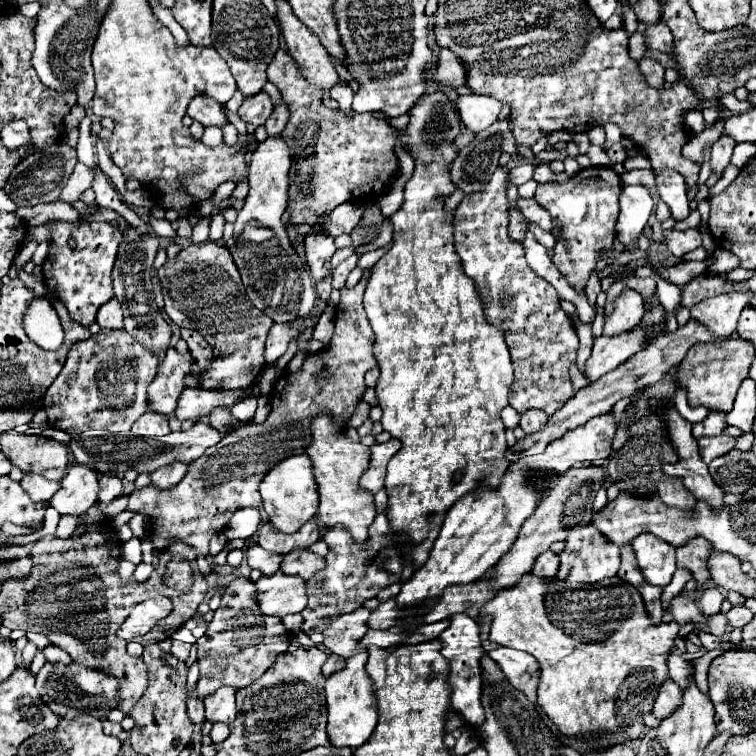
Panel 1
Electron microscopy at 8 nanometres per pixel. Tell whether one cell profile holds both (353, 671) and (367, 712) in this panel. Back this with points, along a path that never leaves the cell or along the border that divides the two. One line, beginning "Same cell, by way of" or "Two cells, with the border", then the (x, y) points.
Same cell, by way of (344, 689)

